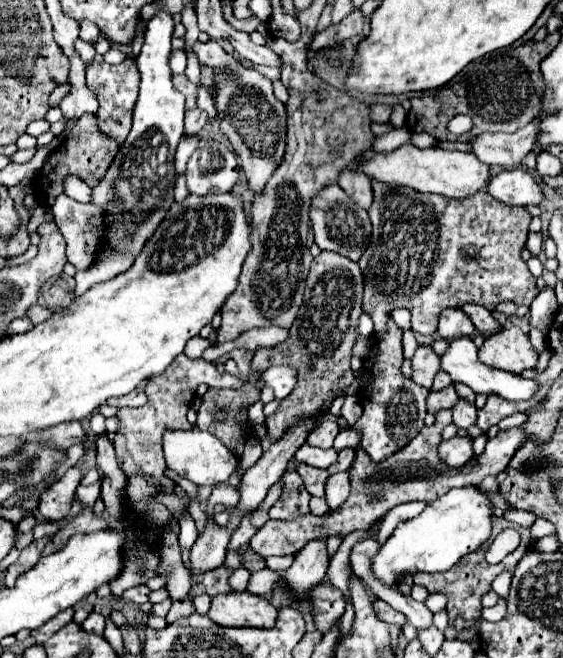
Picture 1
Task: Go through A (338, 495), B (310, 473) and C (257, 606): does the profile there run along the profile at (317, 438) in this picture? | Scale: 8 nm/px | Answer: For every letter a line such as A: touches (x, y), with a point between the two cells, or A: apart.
A: apart
B: apart
C: apart

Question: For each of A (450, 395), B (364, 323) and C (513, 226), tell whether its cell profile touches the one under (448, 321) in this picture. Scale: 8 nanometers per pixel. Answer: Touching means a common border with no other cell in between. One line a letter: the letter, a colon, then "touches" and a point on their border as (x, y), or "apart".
A: apart
B: apart
C: touches (442, 311)

